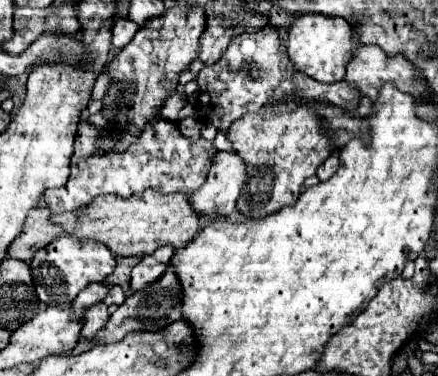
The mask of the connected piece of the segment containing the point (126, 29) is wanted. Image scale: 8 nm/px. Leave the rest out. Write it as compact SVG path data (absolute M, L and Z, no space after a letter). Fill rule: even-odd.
M129 19L115 21L115 27L113 27L113 47L115 49L125 47L135 37L137 31L139 31L139 27L133 21L129 21Z

